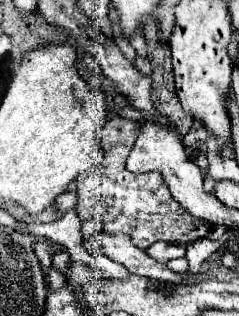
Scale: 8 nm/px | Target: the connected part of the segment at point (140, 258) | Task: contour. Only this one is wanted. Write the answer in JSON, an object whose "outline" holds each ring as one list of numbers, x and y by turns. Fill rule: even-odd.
{"outline":[[98,229,96,235,92,237,92,241,88,243,88,249,92,249,98,255,106,255,108,259,112,259,114,263,120,263,134,275,150,277,150,279,156,279,162,283,194,285,194,283,202,283,208,279,216,279,216,275,210,269,204,269,196,275,192,275,190,271,176,273,176,271,168,269,168,265,158,263,156,259,146,255,144,249,138,249,132,243,132,239,124,233,108,233,104,229]]}

